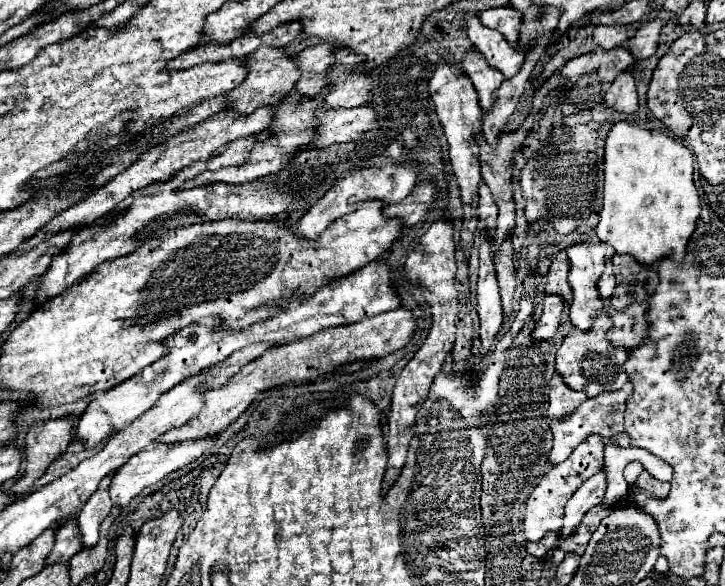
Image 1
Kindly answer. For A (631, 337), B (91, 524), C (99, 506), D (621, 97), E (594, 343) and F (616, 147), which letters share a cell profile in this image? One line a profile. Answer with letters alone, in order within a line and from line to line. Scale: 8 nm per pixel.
A
B C
D
E
F

